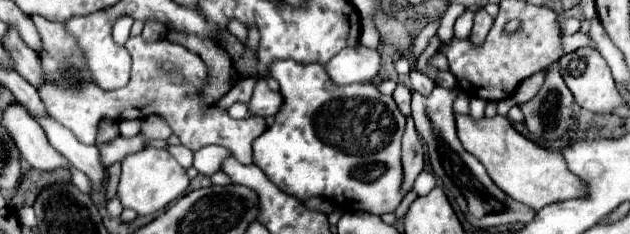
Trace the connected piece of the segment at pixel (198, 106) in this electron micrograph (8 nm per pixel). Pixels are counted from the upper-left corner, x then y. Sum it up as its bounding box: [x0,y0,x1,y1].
[31,16,267,164]

